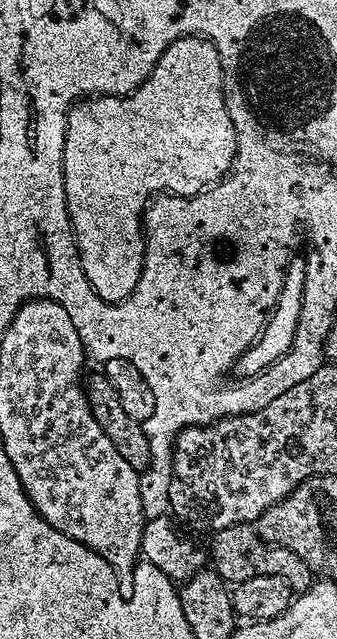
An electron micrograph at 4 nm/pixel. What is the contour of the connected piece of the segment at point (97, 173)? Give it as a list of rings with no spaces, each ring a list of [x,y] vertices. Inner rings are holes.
[[[188,36],[176,38],[165,48],[161,60],[149,72],[149,76],[132,94],[100,94],[82,99],[71,107],[67,113],[65,128],[65,148],[63,149],[63,199],[67,201],[67,216],[72,234],[75,235],[75,249],[79,252],[81,268],[89,280],[93,292],[97,292],[101,302],[124,302],[137,288],[137,280],[143,271],[143,212],[147,209],[153,196],[166,192],[171,196],[192,198],[220,182],[231,170],[237,152],[237,132],[233,128],[233,119],[229,116],[227,95],[225,93],[225,67],[221,64],[219,50],[207,38]]]

